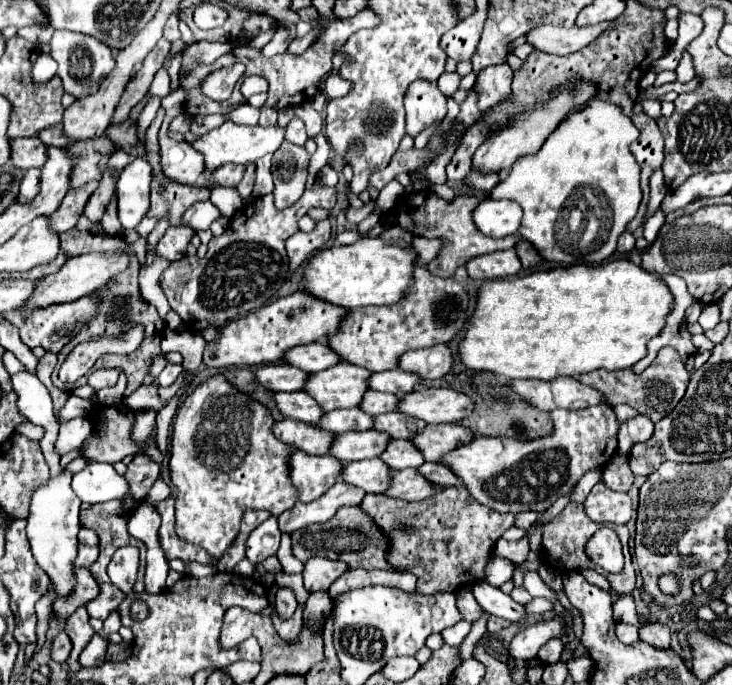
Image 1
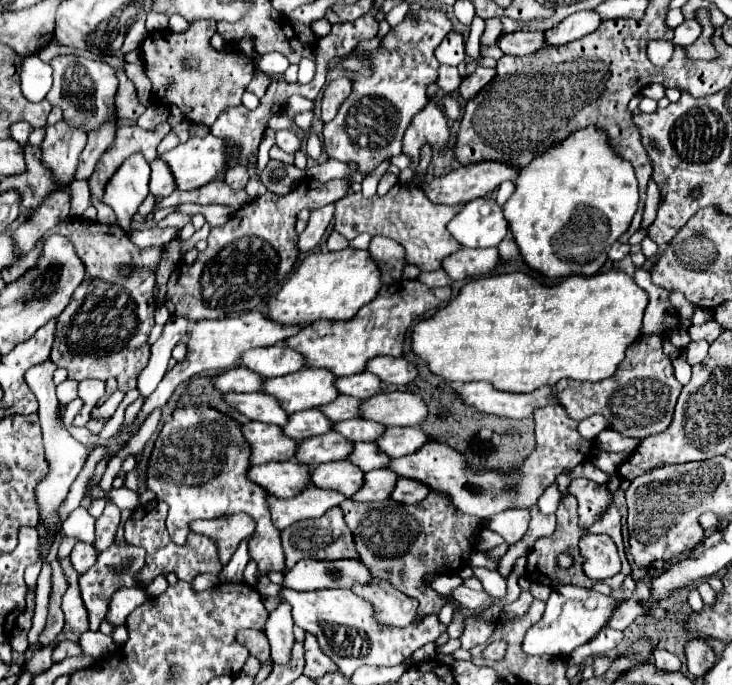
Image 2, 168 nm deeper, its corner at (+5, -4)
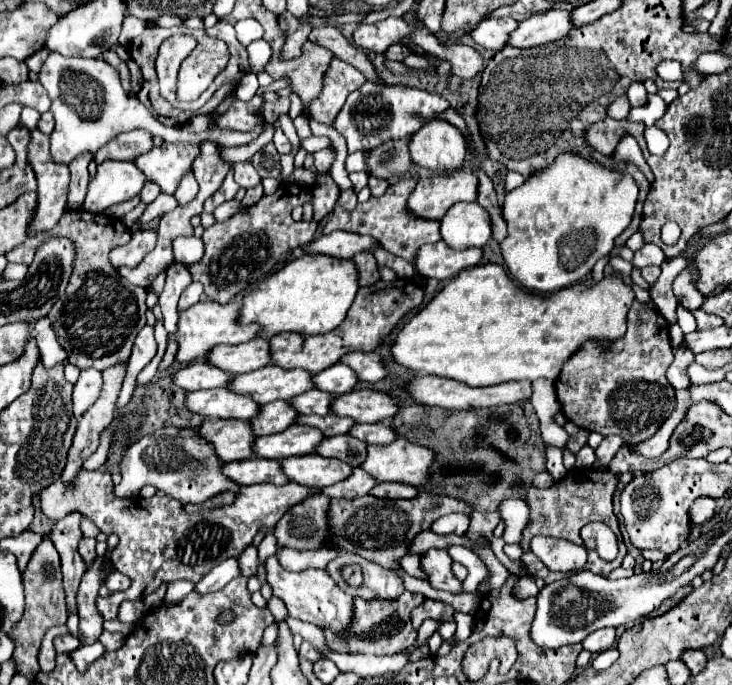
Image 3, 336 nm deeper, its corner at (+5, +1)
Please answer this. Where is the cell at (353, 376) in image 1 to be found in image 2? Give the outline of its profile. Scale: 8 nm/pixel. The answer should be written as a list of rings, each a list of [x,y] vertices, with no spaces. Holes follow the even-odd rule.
[[[303,368],[299,374],[267,380],[263,392],[277,396],[281,406],[293,414],[335,402],[341,394],[335,386],[337,380],[339,376],[327,368]]]

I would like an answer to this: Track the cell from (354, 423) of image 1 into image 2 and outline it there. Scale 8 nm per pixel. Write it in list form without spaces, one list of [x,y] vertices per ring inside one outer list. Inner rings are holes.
[[[303,410],[303,412],[291,414],[287,426],[283,426],[283,432],[295,438],[297,442],[301,442],[305,438],[331,432],[333,424],[335,422],[329,420],[321,410]]]

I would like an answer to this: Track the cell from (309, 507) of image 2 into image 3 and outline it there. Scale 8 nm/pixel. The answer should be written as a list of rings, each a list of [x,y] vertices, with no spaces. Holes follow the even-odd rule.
[[[81,471],[75,489],[67,491],[63,489],[61,481],[55,481],[39,491],[39,503],[41,511],[49,519],[59,519],[79,509],[105,535],[115,533],[119,537],[119,545],[111,551],[111,559],[113,567],[131,579],[131,587],[125,591],[115,591],[109,597],[97,597],[95,605],[101,617],[109,621],[117,617],[121,601],[143,601],[161,583],[171,583],[177,579],[197,583],[217,563],[229,557],[239,557],[239,553],[251,545],[261,527],[273,527],[279,517],[291,509],[291,505],[297,505],[303,501],[303,497],[309,497],[315,491],[319,489],[303,489],[303,485],[295,483],[287,483],[283,487],[271,483],[239,487],[239,495],[233,503],[217,509],[205,509],[203,513],[185,515],[183,505],[163,491],[157,491],[157,495],[151,499],[119,499],[113,495],[113,481],[107,471]]]

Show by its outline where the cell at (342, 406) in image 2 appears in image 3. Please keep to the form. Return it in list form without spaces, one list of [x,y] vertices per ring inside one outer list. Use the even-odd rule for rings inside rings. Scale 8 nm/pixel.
[[[311,389],[303,395],[297,395],[295,399],[291,399],[289,403],[293,405],[295,411],[303,413],[319,413],[319,415],[327,415],[331,413],[331,401],[335,399],[335,395],[329,393],[319,393],[319,389]]]

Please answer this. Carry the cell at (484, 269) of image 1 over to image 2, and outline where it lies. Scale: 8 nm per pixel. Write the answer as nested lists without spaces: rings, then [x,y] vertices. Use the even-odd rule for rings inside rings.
[[[463,248],[443,260],[443,270],[453,280],[471,280],[471,278],[487,276],[493,274],[497,266],[499,266],[497,248],[483,248],[483,250]]]

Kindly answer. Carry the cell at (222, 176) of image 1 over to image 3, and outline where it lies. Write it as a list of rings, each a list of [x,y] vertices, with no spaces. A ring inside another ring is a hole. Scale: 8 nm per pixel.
[[[245,161],[245,163],[235,163],[235,165],[233,165],[233,171],[235,171],[235,181],[237,181],[241,187],[245,187],[245,189],[255,187],[255,185],[261,183],[261,177],[259,177],[257,169],[255,169],[249,161]]]

